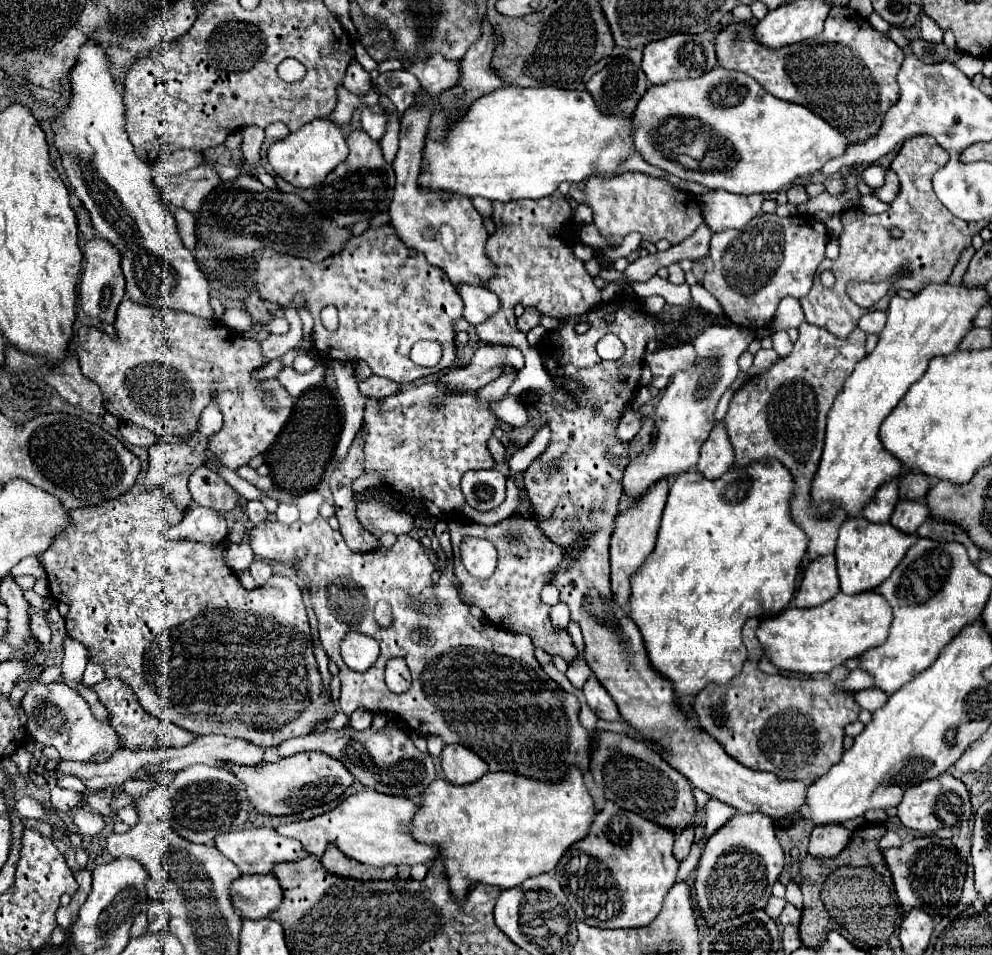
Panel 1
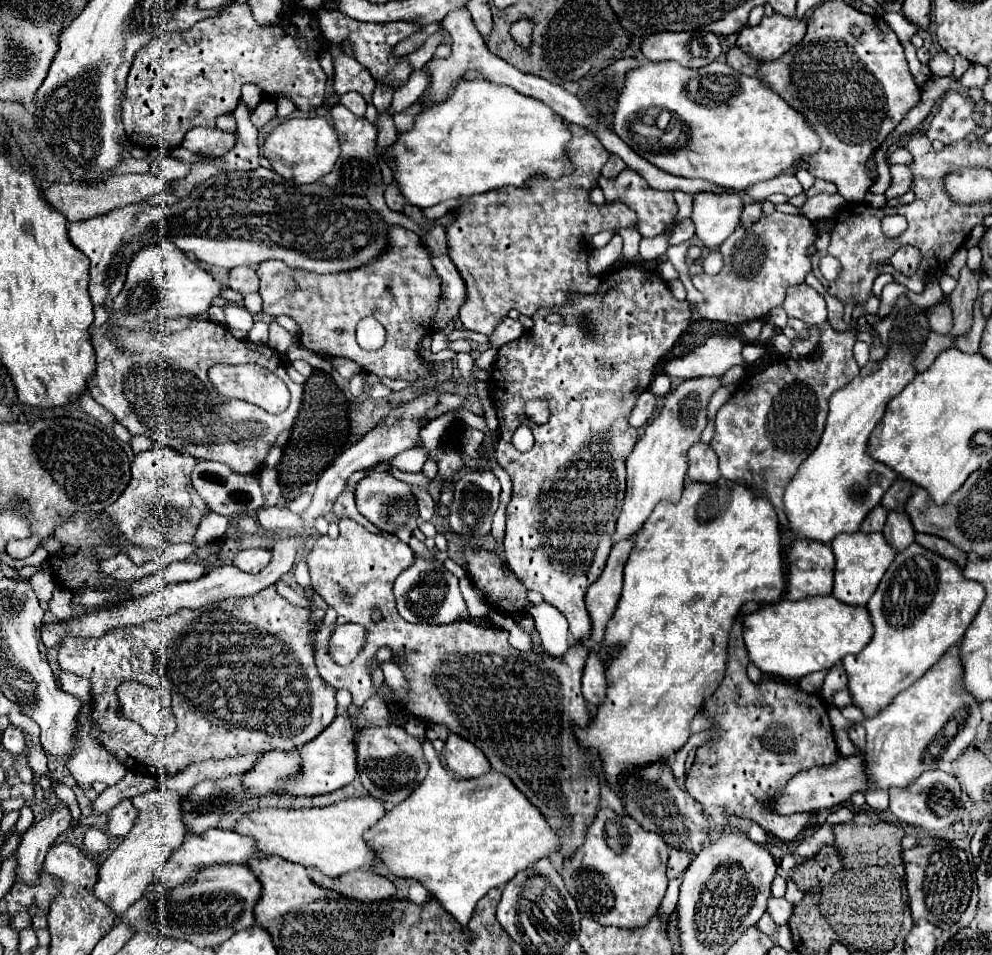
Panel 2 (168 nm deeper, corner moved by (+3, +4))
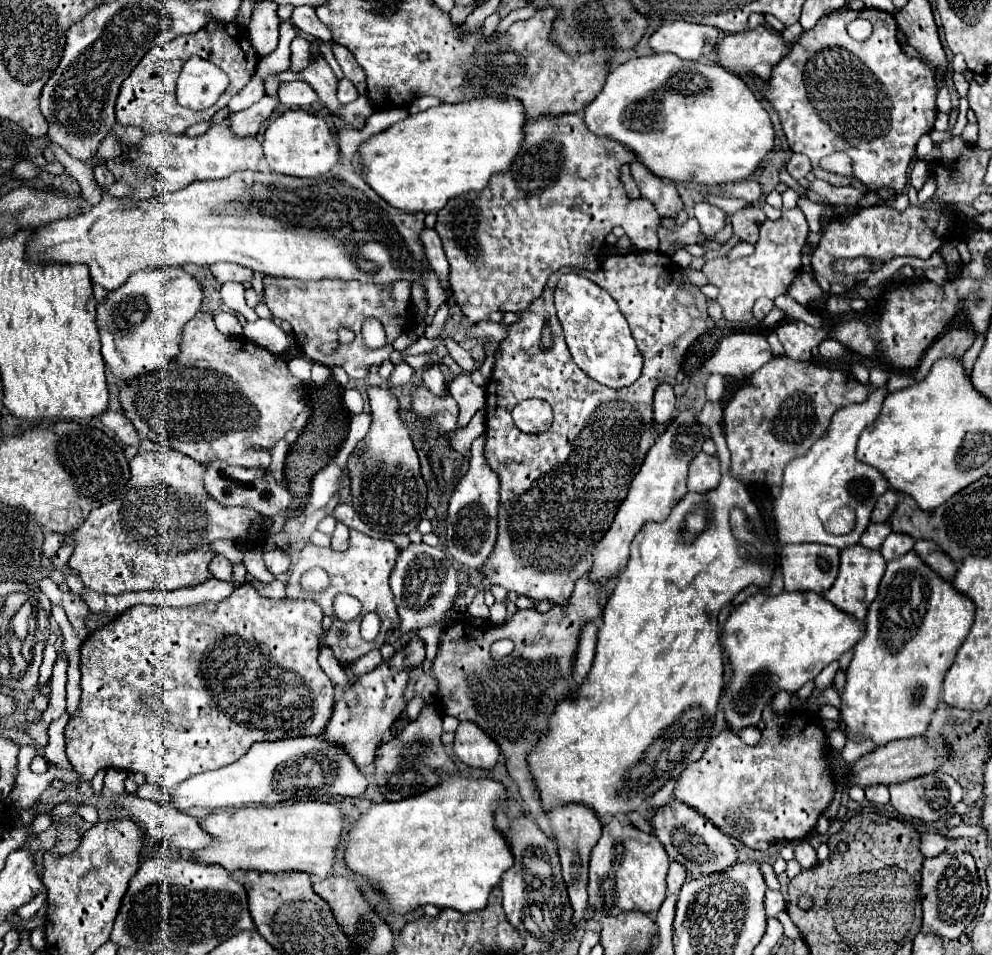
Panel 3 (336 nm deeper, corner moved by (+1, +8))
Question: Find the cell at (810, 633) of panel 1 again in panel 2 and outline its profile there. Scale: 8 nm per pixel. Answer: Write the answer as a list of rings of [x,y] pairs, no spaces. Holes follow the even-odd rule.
[[[811,597],[803,601],[781,599],[745,617],[743,641],[751,663],[765,675],[797,681],[813,671],[829,669],[849,653],[859,653],[873,637],[867,607],[851,607],[835,597]]]

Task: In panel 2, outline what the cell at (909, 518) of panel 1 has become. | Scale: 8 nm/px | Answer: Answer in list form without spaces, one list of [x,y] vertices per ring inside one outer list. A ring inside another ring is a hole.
[[[889,511],[883,535],[897,551],[903,551],[905,547],[909,547],[913,543],[915,529],[905,511]]]

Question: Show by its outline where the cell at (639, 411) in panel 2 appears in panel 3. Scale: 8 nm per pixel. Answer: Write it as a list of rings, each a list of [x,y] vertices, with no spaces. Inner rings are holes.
[[[663,383],[655,391],[655,421],[657,423],[669,423],[673,419],[673,411],[675,411],[673,387]]]

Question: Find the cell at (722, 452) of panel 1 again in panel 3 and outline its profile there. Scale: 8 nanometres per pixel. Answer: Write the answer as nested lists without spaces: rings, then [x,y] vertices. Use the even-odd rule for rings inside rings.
[[[699,453],[691,465],[689,465],[689,491],[695,493],[707,493],[711,489],[715,489],[721,481],[721,465],[717,457]]]

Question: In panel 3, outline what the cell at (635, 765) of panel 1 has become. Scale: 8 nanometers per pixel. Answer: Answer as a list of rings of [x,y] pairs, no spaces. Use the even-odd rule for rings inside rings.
[[[675,799],[655,813],[653,833],[663,843],[669,859],[681,863],[691,877],[723,873],[727,867],[731,867],[731,865],[735,865],[735,861],[739,861],[737,849],[725,833],[721,833],[711,821],[707,821],[695,809],[683,805],[681,801],[675,801]]]

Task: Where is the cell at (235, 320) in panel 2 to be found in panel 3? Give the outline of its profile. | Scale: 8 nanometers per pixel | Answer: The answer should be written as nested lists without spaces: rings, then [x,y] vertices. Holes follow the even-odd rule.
[[[257,319],[255,323],[247,323],[245,337],[255,345],[263,345],[263,349],[271,349],[271,353],[281,355],[289,349],[289,335],[273,321]]]

